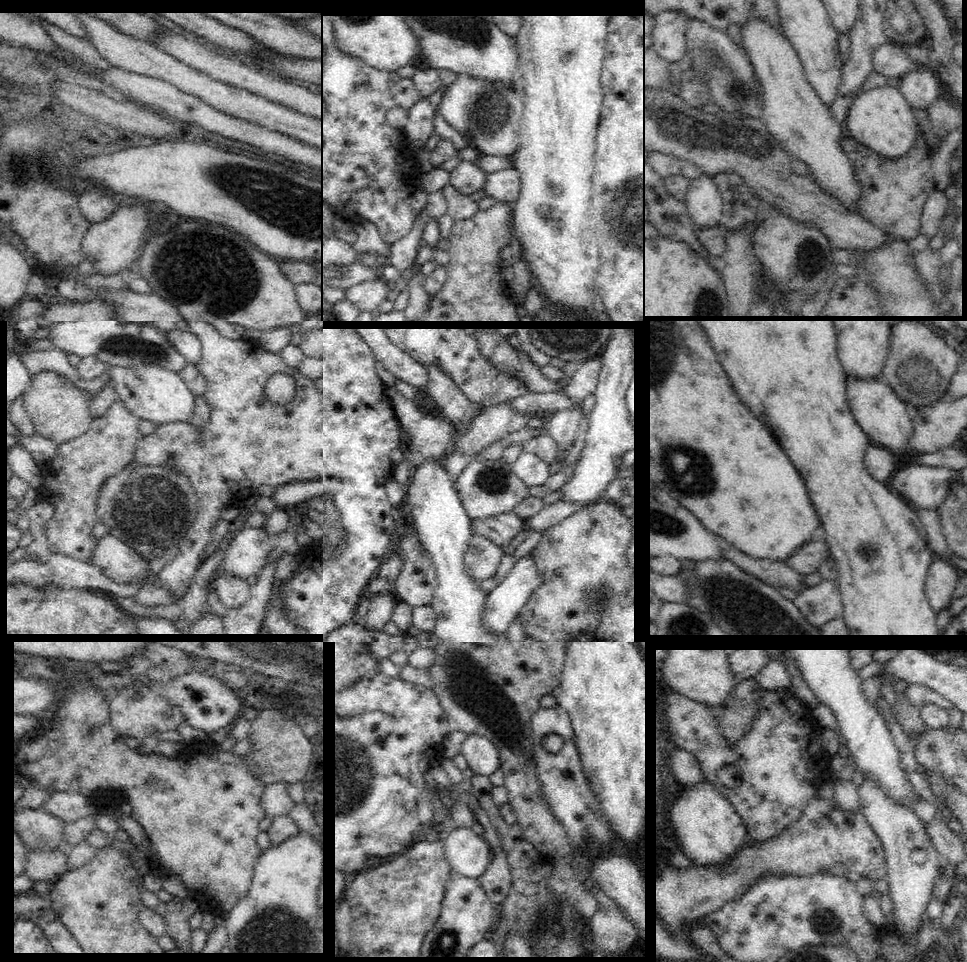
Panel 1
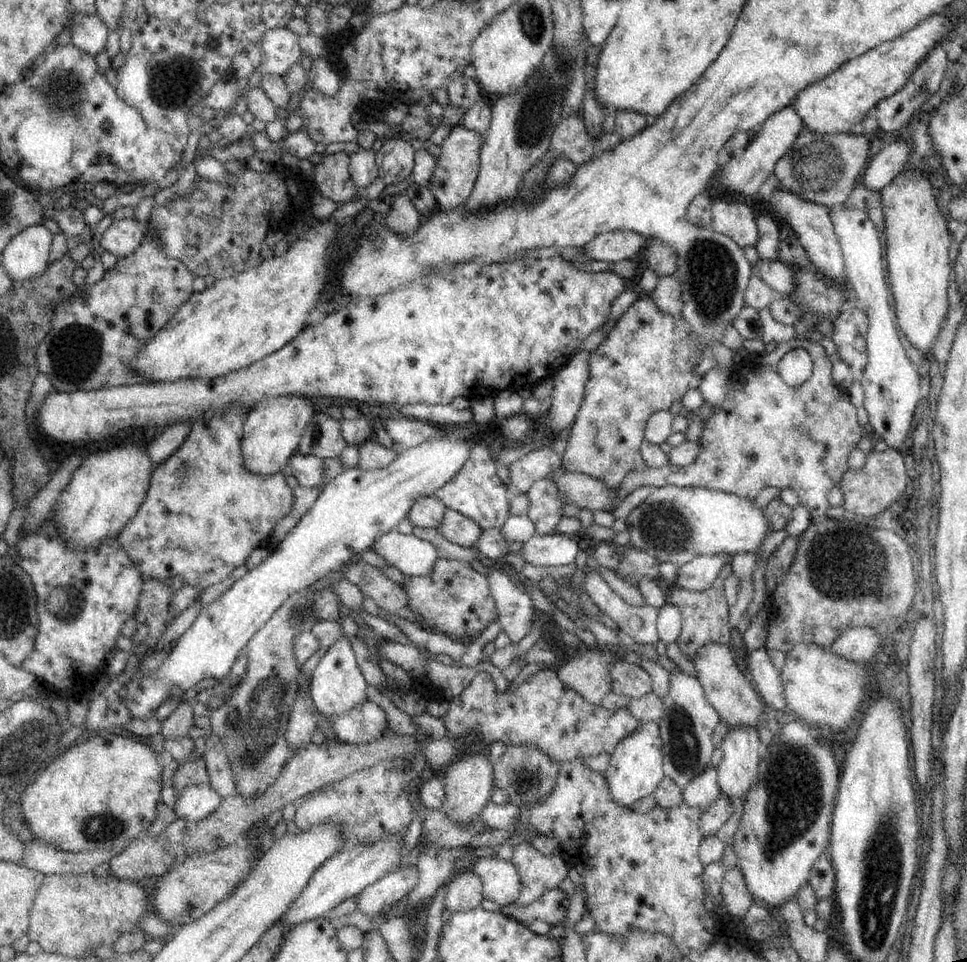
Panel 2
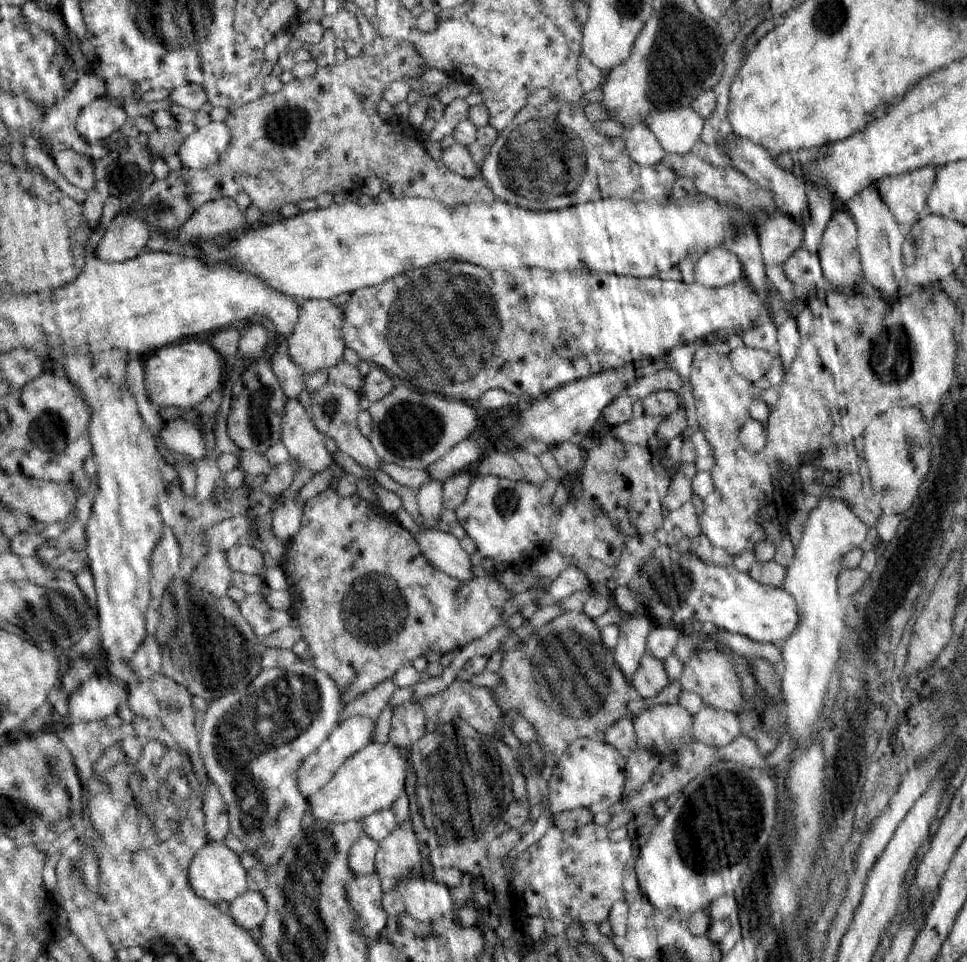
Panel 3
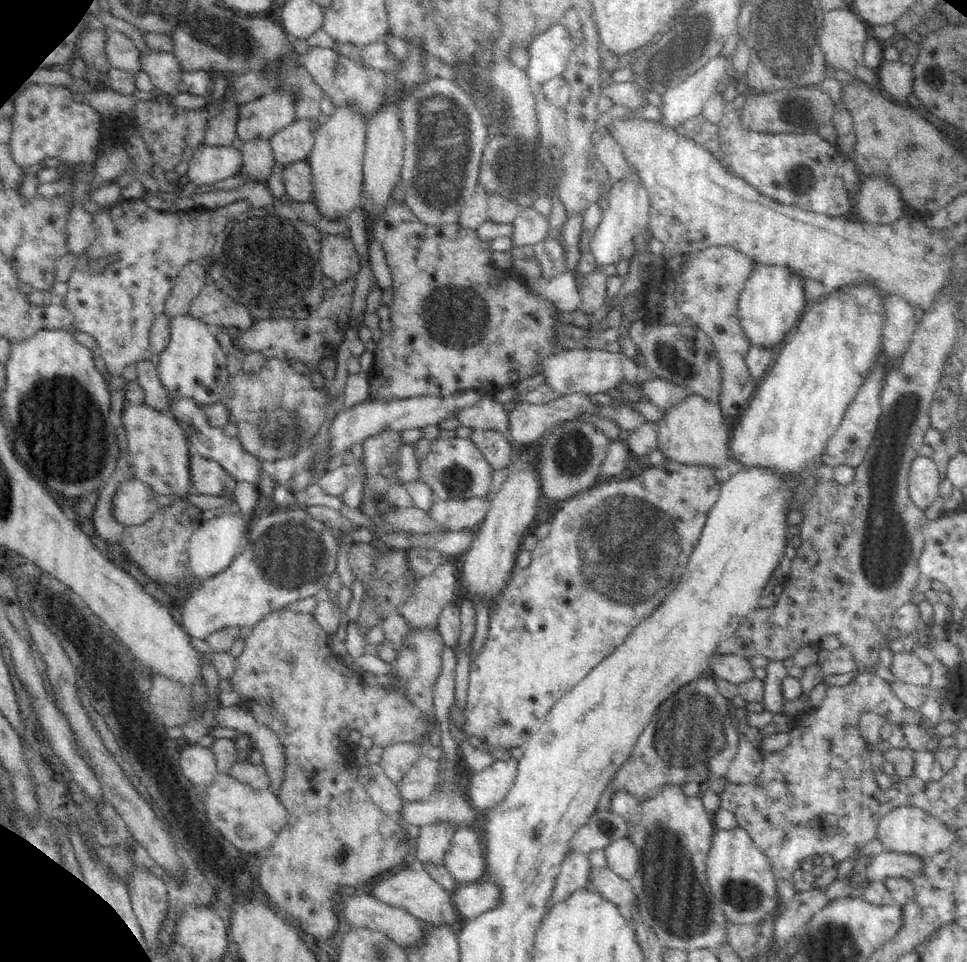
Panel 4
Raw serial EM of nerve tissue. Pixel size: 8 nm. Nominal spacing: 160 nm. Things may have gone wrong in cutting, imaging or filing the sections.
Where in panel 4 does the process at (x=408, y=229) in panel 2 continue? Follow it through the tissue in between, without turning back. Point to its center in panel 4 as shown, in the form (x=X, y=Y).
(x=734, y=671)

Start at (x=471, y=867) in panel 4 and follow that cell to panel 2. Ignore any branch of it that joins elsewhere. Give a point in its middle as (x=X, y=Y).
(x=736, y=219)

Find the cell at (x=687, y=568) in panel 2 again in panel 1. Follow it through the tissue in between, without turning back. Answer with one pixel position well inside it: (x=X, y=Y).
(x=611, y=435)

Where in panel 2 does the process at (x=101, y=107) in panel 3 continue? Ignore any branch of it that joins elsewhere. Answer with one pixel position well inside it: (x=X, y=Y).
(x=27, y=257)

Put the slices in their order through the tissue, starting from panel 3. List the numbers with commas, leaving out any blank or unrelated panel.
3, 4, 1, 2

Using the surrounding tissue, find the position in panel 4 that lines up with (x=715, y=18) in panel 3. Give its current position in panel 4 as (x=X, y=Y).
(x=688, y=956)

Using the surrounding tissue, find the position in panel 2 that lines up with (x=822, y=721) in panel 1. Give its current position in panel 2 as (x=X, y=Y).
(x=262, y=549)

